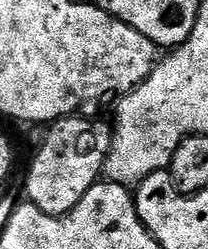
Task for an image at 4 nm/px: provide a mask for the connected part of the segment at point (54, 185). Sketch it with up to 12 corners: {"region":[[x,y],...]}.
{"region":[[94,121],[48,129],[28,203],[66,216],[102,179],[111,143]]}

